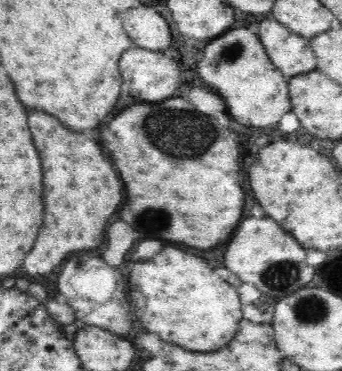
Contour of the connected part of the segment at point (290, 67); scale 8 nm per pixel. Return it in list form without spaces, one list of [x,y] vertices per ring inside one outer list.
[[[271,16],[253,26],[271,63],[287,77],[317,68],[315,54],[307,38],[286,28]]]

